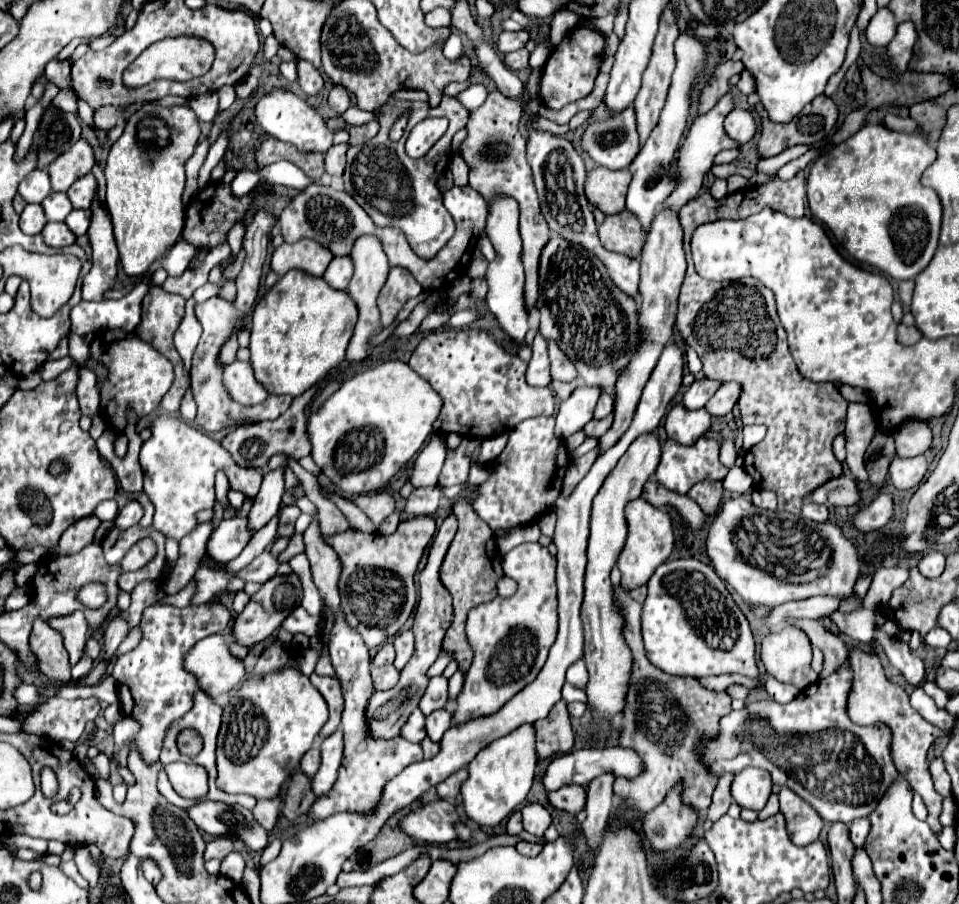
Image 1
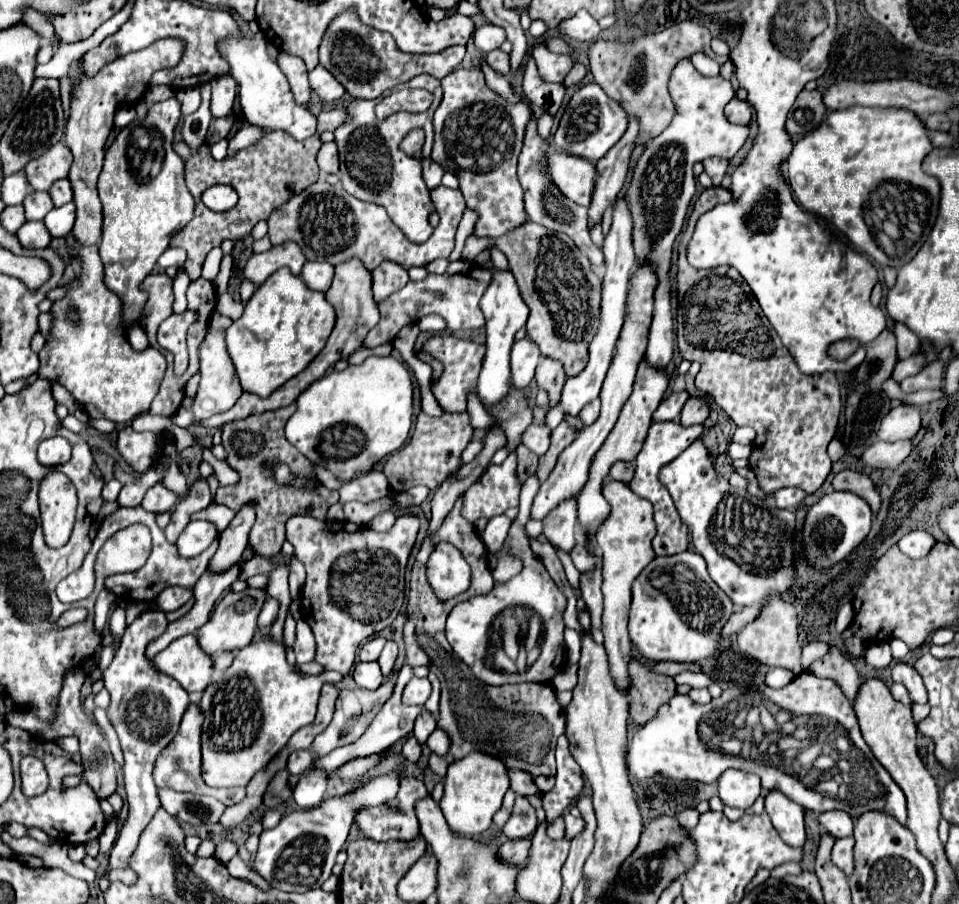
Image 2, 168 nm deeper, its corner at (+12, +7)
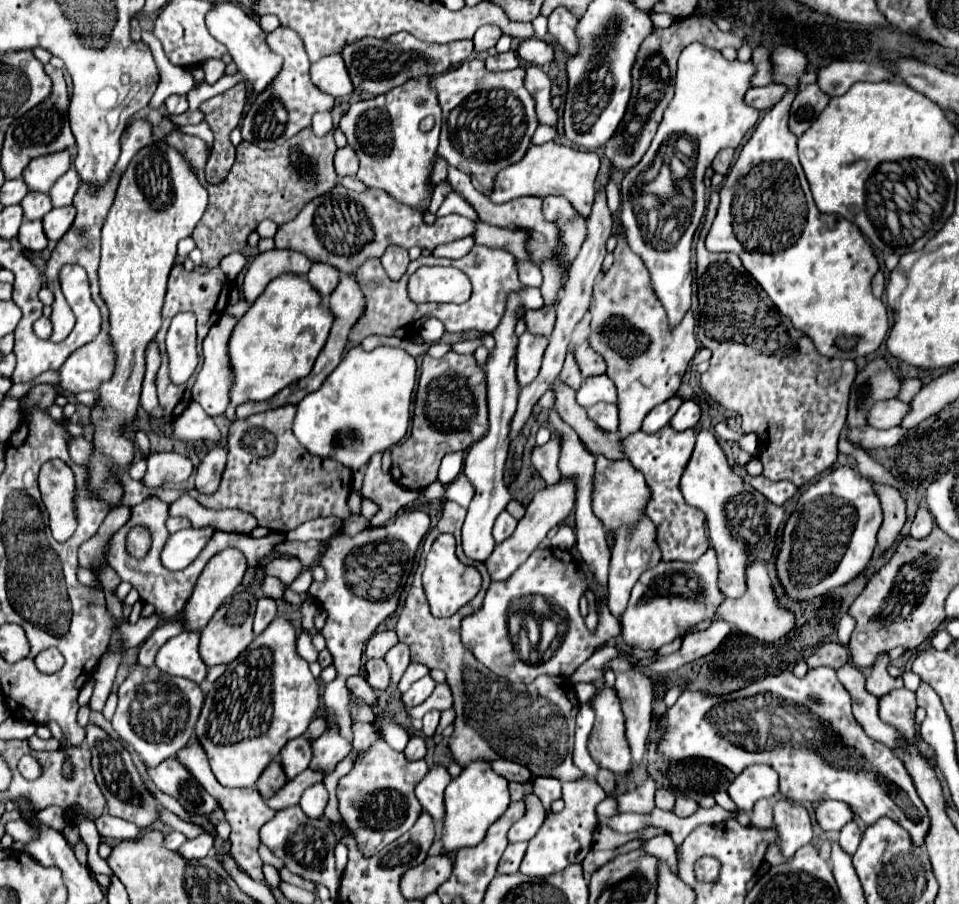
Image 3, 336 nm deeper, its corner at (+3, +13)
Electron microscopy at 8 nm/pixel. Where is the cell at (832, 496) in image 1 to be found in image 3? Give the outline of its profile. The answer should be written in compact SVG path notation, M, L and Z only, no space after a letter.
M873 483L873 489L883 507L883 525L879 529L877 541L879 541L881 551L885 551L891 547L891 543L895 541L895 537L899 535L899 531L905 523L905 501L903 501L901 493L891 485Z

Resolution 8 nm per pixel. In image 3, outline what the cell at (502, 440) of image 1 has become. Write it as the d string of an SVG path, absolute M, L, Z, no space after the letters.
M463 451L447 453L441 461L441 467L439 467L439 481L441 483L451 483L459 475L461 467L463 467Z

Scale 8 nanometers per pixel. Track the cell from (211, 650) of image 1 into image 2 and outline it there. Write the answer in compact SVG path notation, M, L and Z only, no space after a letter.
M184 635L154 657L160 673L176 679L188 693L204 691L212 677L212 659L200 651L196 635Z

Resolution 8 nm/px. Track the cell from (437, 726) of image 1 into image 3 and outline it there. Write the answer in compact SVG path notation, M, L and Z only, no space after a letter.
M429 711L429 713L423 717L423 733L425 733L427 737L433 737L433 733L437 731L437 727L439 727L439 717L441 717L439 711Z

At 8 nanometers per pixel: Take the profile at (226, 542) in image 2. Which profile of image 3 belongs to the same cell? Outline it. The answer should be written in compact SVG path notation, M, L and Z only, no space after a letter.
M223 549L221 553L217 553L217 557L211 557L209 563L205 565L199 581L197 581L197 587L193 591L193 595L189 597L187 605L185 605L185 629L189 631L199 631L207 625L207 621L213 617L213 613L217 611L217 607L221 607L221 603L233 595L233 591L241 585L243 581L243 575L245 575L245 569L247 569L247 561L245 561L245 555L239 551L239 549Z

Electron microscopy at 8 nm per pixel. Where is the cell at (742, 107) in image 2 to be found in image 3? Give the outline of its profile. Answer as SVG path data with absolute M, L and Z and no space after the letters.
M767 85L767 87L749 89L745 93L745 103L753 105L759 111L767 111L767 109L771 109L781 99L783 93L785 93L783 85Z

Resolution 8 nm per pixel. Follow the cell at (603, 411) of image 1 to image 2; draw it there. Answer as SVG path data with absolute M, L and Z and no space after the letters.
M594 399L592 403L588 403L582 411L580 411L580 419L584 421L584 425L592 425L600 415L600 399Z

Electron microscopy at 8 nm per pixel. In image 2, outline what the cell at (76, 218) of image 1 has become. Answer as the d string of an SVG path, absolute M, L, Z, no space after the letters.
M66 203L64 207L58 207L58 209L52 209L46 219L44 219L44 225L50 233L50 237L66 237L72 227L74 227L74 203Z

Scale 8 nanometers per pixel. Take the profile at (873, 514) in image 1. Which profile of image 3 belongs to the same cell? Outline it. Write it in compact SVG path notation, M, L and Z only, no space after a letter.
M833 467L799 497L797 509L785 523L783 547L777 557L777 575L795 601L825 595L849 583L871 561L883 515L869 483L851 467Z

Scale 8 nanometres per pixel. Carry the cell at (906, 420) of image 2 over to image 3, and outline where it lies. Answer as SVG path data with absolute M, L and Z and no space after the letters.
M899 399L879 401L869 413L869 425L875 429L891 429L901 425L905 413L909 413L909 403L903 403Z

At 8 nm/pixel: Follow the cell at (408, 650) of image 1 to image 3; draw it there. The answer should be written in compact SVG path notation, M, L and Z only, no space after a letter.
M397 643L393 649L389 649L389 653L385 655L385 661L391 669L391 681L399 683L401 675L409 665L409 647L405 643Z

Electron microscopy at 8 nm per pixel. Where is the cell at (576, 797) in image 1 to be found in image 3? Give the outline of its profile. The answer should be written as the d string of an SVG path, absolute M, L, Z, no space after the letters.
M505 759L493 761L493 771L499 773L501 777L505 777L507 781L519 781L519 783L525 783L525 785L529 785L529 781L533 777L529 773L529 769L525 769L523 765L513 763L513 761L505 761Z

